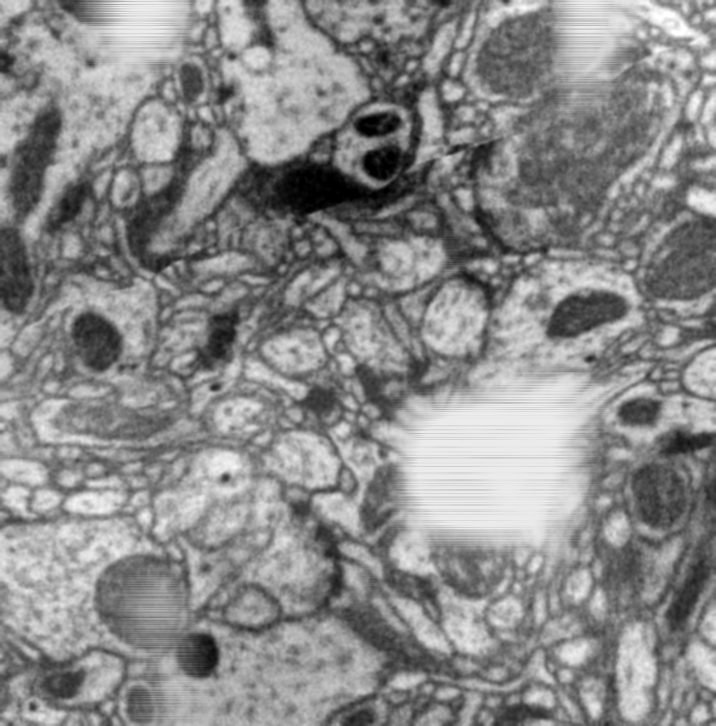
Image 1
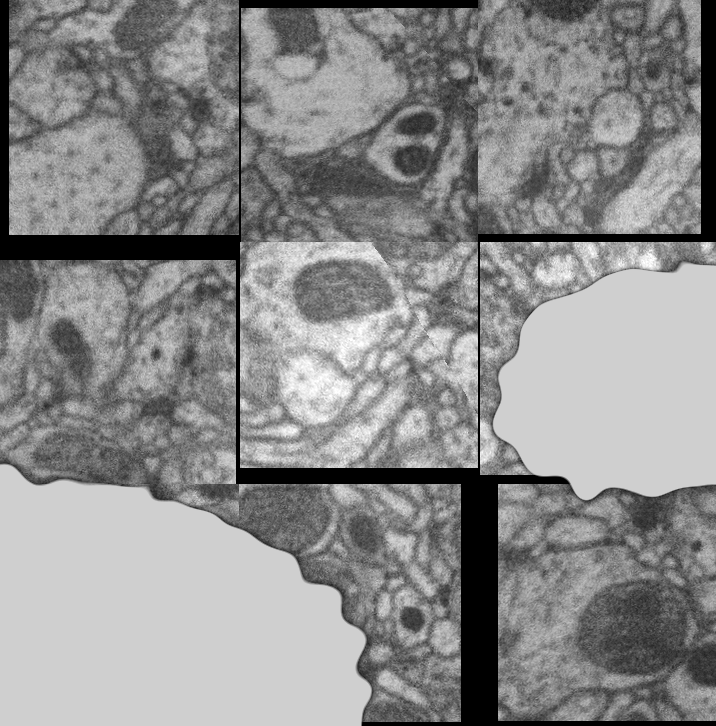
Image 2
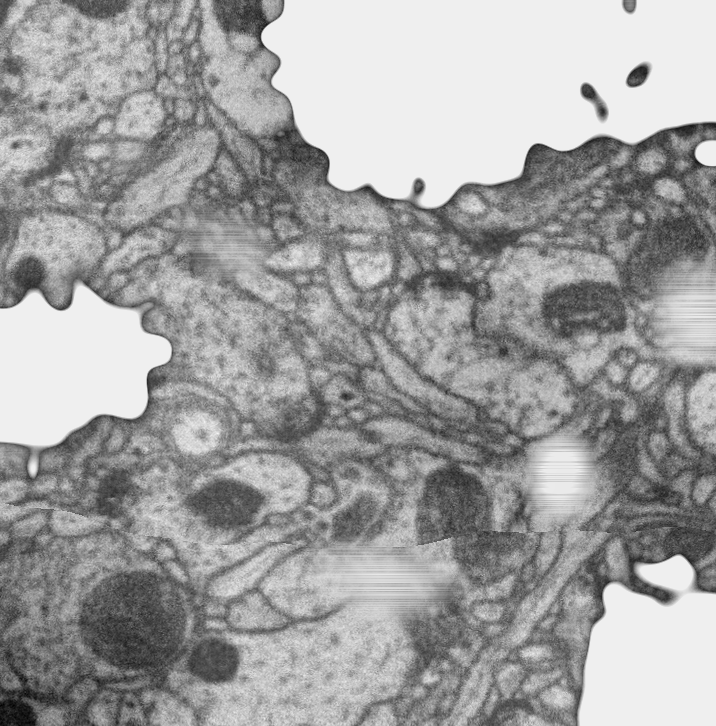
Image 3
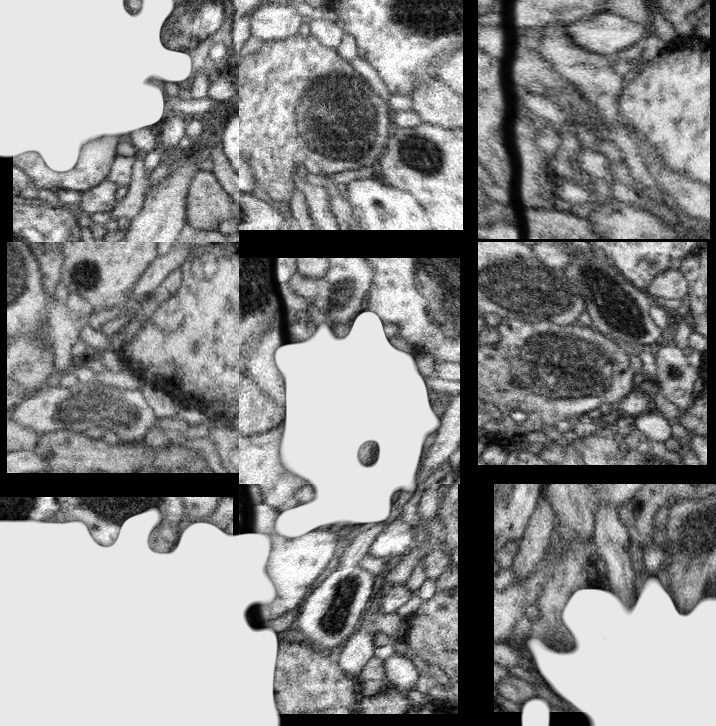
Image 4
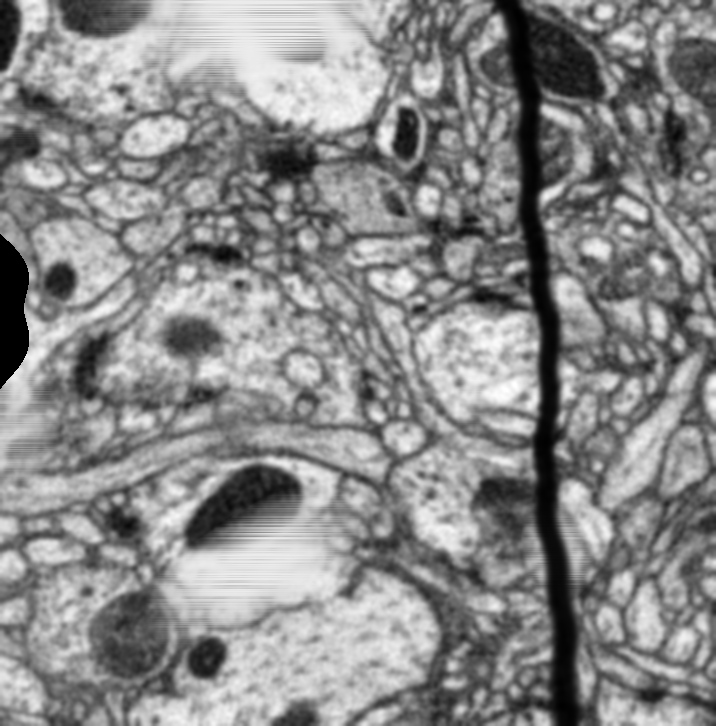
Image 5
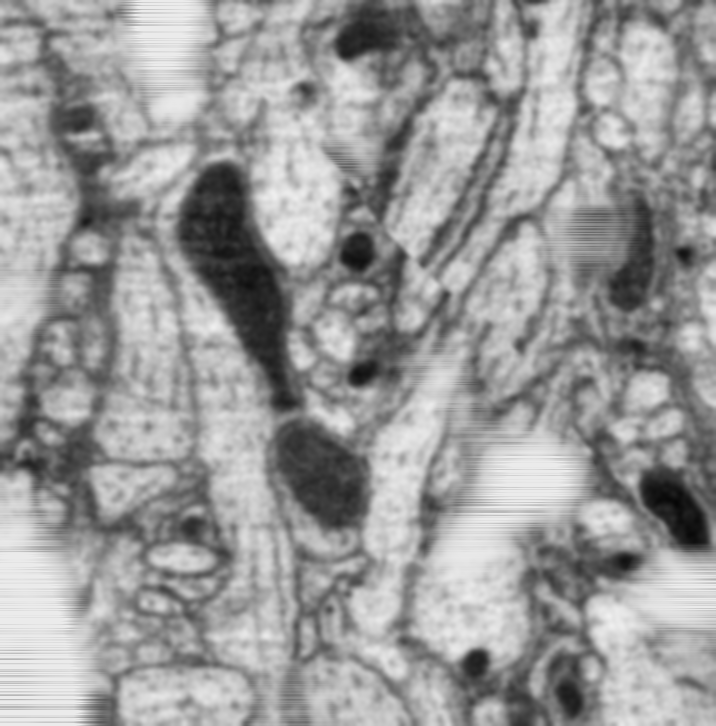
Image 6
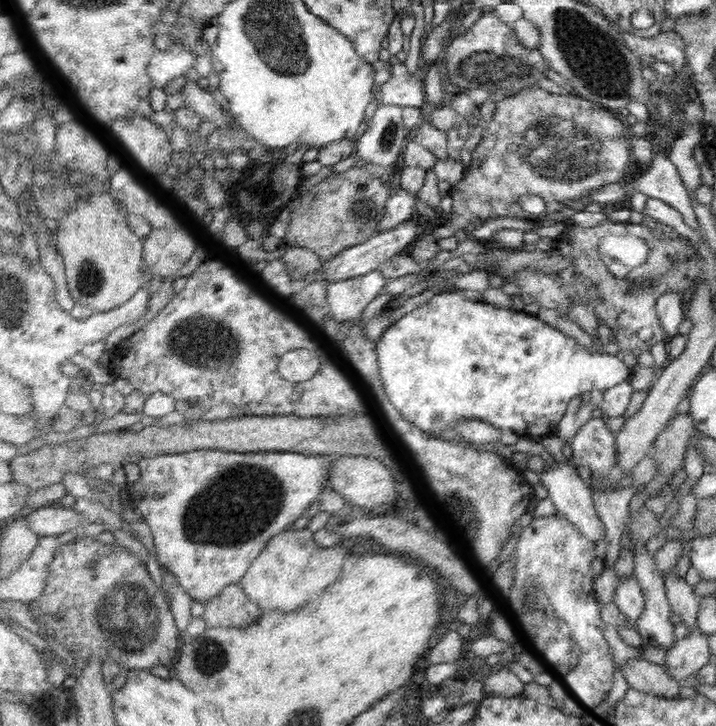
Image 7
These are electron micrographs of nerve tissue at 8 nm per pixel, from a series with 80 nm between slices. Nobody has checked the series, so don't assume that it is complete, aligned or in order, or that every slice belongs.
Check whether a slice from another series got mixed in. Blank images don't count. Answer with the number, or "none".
6

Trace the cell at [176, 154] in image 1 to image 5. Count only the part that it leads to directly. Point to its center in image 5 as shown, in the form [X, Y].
[153, 137]

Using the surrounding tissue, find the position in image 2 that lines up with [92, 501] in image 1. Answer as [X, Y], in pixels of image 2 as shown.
[583, 527]

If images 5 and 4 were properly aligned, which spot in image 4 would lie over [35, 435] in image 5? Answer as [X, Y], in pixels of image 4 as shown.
[81, 398]

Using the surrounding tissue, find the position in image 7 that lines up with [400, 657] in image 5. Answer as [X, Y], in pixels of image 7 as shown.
[382, 657]

